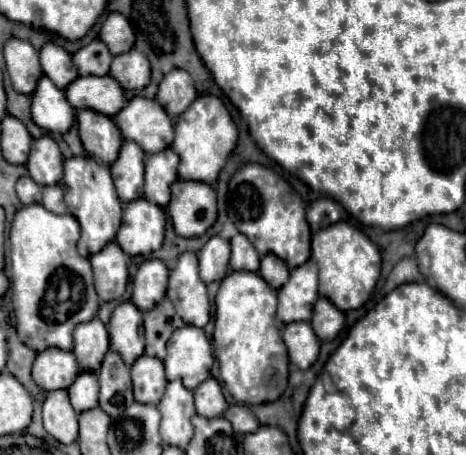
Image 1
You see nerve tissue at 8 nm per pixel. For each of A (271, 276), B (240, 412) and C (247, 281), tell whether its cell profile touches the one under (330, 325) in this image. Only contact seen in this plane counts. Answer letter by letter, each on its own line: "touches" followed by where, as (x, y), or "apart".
A: apart
B: apart
C: apart

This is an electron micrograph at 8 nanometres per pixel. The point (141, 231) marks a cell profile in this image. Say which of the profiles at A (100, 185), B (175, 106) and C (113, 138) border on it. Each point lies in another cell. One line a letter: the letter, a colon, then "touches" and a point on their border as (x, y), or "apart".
A: touches (119, 224)
B: apart
C: apart

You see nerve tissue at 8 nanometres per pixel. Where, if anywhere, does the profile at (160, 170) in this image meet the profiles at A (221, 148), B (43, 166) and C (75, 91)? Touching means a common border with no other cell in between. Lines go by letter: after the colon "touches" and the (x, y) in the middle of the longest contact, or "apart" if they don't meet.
A: touches (179, 160)
B: apart
C: apart

